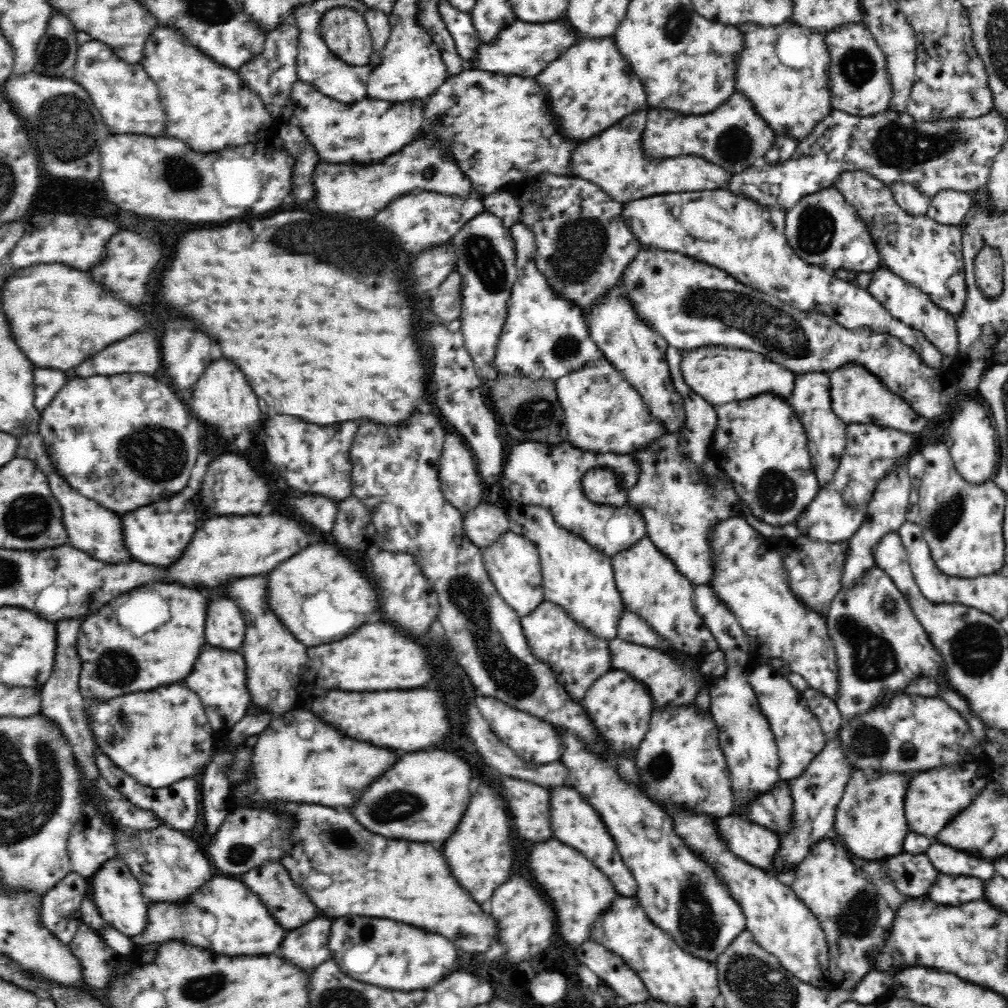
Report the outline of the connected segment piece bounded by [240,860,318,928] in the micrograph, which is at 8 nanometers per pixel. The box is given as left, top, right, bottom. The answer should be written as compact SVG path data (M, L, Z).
M278 860L264 862L258 868L248 870L240 876L240 879L254 892L260 892L260 896L264 896L264 900L268 900L268 908L272 908L272 912L276 912L276 916L280 916L280 924L284 924L284 928L298 928L300 924L312 920L312 916L318 916L316 904L310 900L308 894L304 894L304 888L300 888L292 880L290 872Z

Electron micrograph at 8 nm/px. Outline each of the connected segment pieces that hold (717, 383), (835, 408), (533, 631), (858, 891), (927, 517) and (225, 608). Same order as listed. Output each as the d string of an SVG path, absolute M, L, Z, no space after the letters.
M708 345L684 349L681 370L686 384L710 404L726 404L728 400L746 400L758 394L774 394L788 398L794 390L796 373L768 360L764 354L744 352L724 345Z
M848 365L829 374L830 402L832 412L844 425L876 425L893 428L906 434L920 433L928 425L922 417L918 417L900 397L890 393L878 377L870 375L866 369Z
M546 599L534 612L520 618L530 649L536 657L554 668L556 680L566 687L572 699L581 701L592 682L611 668L609 641L580 625L562 605Z
M822 840L811 848L806 858L798 864L789 885L826 931L830 960L838 970L844 972L840 988L854 990L866 974L877 970L874 956L882 954L884 944L890 940L896 913L878 894L877 888L850 861L848 853L832 840Z
M934 442L920 450L925 460L925 473L919 488L919 527L923 539L928 543L930 553L938 568L950 576L976 578L1000 572L1005 565L1005 542L1003 537L1006 493L995 484L993 477L972 483L964 480L954 466L952 457L944 443Z
M222 598L212 604L212 616L208 616L208 642L224 650L240 650L246 638L246 620L232 600Z

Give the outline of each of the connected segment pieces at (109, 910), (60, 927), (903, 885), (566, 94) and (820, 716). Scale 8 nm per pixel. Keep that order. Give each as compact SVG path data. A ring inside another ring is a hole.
M120 859L108 860L91 877L91 890L95 905L104 922L127 937L138 936L146 928L149 905L143 894L143 885L134 877L131 869Z
M70 872L57 880L52 890L43 897L42 921L64 943L70 944L77 926L82 922L80 910L86 887L86 877Z
M903 853L885 860L894 885L914 899L924 895L938 880L938 870L932 866L926 854Z
M586 37L567 48L558 60L536 77L548 91L556 123L570 139L586 140L616 124L619 119L646 111L648 95L640 75L632 69L612 37Z
M808 687L803 692L811 713L818 719L822 732L828 737L837 732L844 723L836 702Z

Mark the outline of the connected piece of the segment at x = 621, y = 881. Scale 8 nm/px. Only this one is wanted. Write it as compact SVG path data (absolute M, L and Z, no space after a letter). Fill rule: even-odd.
M556 788L552 792L556 792L556 838L568 846L580 848L580 852L584 852L598 868L604 868L602 872L612 876L610 881L616 884L614 887L620 897L635 896L636 879L631 870L628 870L628 866L624 864L623 856L618 852L619 849L600 813L594 810L594 806L588 803L588 800L584 800L576 790Z

